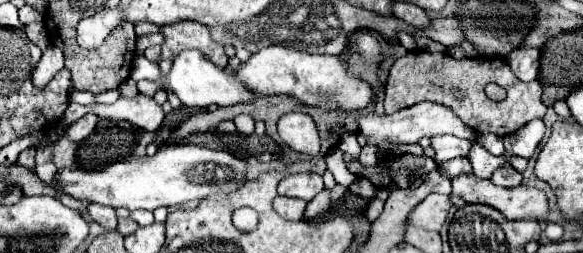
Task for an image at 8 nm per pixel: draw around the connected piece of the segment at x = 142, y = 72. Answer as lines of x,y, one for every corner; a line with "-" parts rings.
137,55
133,59
133,65
131,65
131,77
135,81
141,81
141,79
149,79
149,81
159,81
163,85
163,79
161,79
161,73
159,73
159,67
151,61
147,61
143,55

